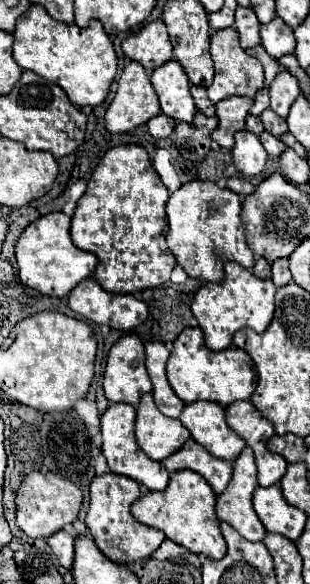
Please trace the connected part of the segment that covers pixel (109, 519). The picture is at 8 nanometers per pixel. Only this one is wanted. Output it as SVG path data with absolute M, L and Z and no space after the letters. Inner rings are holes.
M105 473L91 481L89 491L91 491L91 499L89 499L89 511L87 511L85 523L87 523L89 533L95 539L97 547L101 549L101 553L107 559L111 559L113 563L133 563L133 561L149 559L151 553L163 543L165 533L159 529L135 523L129 509L141 495L139 483L129 477L123 477L123 475Z

